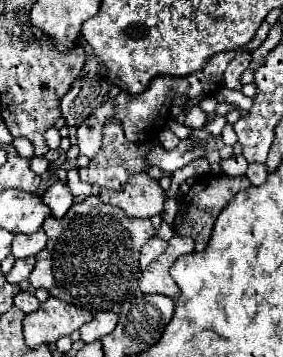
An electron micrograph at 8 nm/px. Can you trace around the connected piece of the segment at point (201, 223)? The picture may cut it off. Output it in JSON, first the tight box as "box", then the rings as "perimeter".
{"box":[174,173,250,251],"perimeter":[[[214,173],[214,175],[204,175],[200,177],[186,195],[178,197],[178,213],[176,213],[176,221],[174,221],[174,231],[180,235],[188,235],[194,239],[196,243],[196,251],[202,251],[208,245],[212,227],[216,217],[220,215],[220,211],[224,209],[224,205],[242,189],[246,189],[250,185],[250,181],[242,175],[242,177],[228,177],[224,173]]]}

